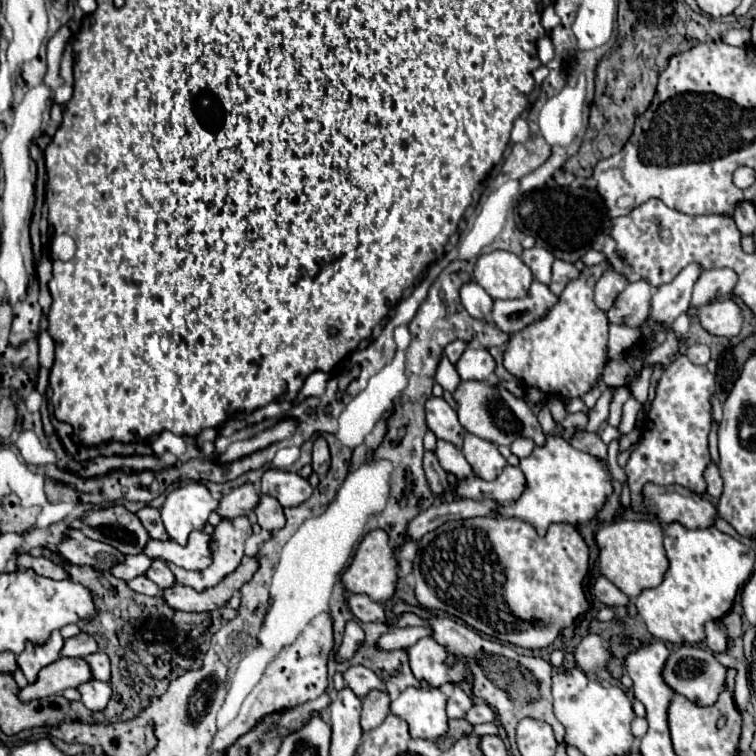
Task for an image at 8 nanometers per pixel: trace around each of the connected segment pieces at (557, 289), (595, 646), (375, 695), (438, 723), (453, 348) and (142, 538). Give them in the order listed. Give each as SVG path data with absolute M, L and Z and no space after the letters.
M555 260L555 264L553 264L553 280L551 280L551 284L549 284L551 292L559 296L559 294L563 292L563 288L565 288L573 278L577 278L577 274L579 274L579 270L577 270L571 262Z
M587 634L575 650L575 660L577 660L577 666L585 674L601 672L601 670L607 670L611 652L609 652L609 648L605 648L603 640L597 634Z
M373 690L363 700L363 712L361 712L361 728L365 732L377 728L389 714L389 694Z
M407 688L391 702L391 712L409 724L413 738L437 740L447 734L447 696L439 688Z
M455 340L455 342L451 342L451 344L447 344L445 346L445 356L451 360L451 364L457 364L457 358L463 354L463 350L467 348L467 344L465 342L461 342L461 340Z
M123 506L87 512L81 532L91 540L115 546L123 554L141 554L149 540L149 532L141 520Z

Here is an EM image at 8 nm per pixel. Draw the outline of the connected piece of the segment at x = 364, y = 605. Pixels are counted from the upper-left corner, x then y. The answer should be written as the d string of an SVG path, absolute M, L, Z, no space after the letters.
M351 594L351 596L347 598L347 606L349 606L349 610L355 614L355 618L361 620L361 622L381 622L381 624L387 622L381 604L373 602L373 600L371 600L369 596L365 596L365 594Z

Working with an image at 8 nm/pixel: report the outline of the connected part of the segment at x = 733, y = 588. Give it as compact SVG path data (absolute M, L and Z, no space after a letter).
M673 522L665 526L665 550L669 556L665 580L657 588L639 594L635 600L637 612L655 638L673 644L701 644L705 640L705 622L721 620L729 614L737 590L753 574L753 548L719 532L715 526L689 530Z

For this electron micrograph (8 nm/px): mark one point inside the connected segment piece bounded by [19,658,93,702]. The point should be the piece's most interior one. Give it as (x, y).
(67, 672)

